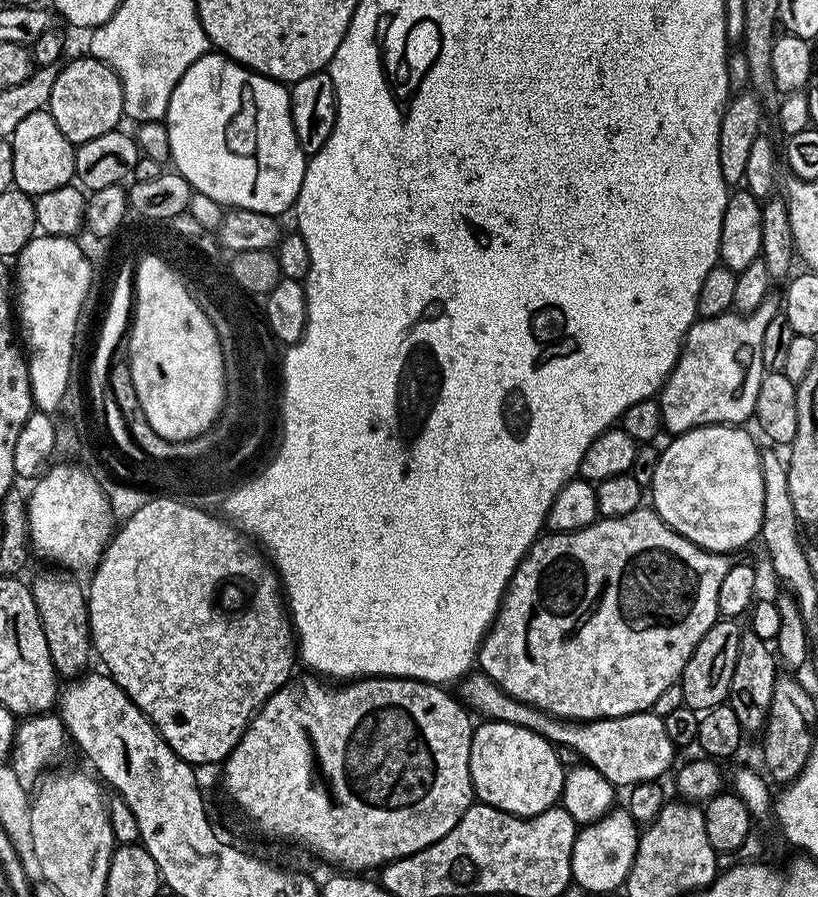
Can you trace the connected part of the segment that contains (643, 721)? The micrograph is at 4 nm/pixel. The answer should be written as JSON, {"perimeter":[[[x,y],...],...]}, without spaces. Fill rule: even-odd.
{"perimeter":[[[479,670],[463,677],[458,687],[463,703],[473,713],[481,712],[484,715],[481,717],[488,720],[501,720],[507,724],[522,726],[546,738],[553,746],[571,746],[573,750],[578,750],[583,763],[598,770],[598,774],[602,774],[602,778],[606,778],[611,784],[631,786],[651,780],[659,781],[660,775],[668,767],[673,767],[672,759],[678,752],[677,745],[673,744],[670,734],[666,734],[664,717],[651,710],[605,720],[562,720],[559,716],[549,716],[533,704],[515,700],[509,692],[503,692],[490,677]]]}

